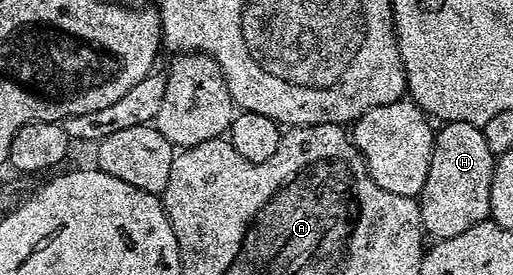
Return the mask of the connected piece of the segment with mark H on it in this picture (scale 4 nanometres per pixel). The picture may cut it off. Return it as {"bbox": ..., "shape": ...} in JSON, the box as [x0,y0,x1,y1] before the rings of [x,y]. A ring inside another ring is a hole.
{"bbox":[417,122,496,239],"shape":[[[444,122],[435,130],[429,176],[425,176],[425,188],[417,199],[423,229],[432,239],[461,236],[465,228],[490,219],[490,184],[496,159],[478,126]]]}

